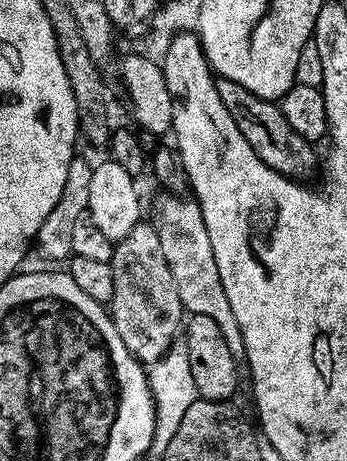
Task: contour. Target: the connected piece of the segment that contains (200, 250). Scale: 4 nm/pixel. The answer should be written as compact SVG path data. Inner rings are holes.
M169 193L159 196L152 222L158 230L160 249L164 249L164 261L168 261L168 269L172 269L172 281L176 281L176 293L180 293L183 312L212 317L212 321L216 321L220 328L220 333L224 333L224 341L228 341L232 357L239 361L245 360L246 350L240 325L236 325L232 305L228 305L228 293L224 293L220 269L216 269L216 257L212 257L212 241L208 241L208 229L204 225L200 205L190 197Z

